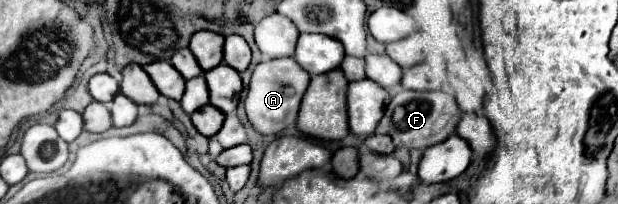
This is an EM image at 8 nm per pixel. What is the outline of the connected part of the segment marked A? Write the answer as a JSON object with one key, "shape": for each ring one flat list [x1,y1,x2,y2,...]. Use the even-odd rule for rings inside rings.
{"shape":[[293,57,261,61,253,71,249,93,245,99,247,119,253,125,253,129,261,135,281,135,283,131,291,129,297,121,299,105,307,91,309,79,309,73,303,71,303,67,299,67,299,63]]}

